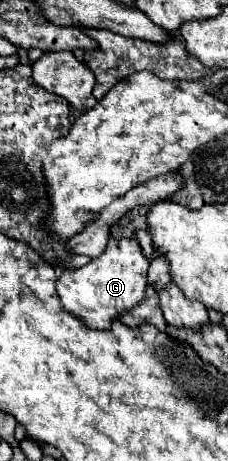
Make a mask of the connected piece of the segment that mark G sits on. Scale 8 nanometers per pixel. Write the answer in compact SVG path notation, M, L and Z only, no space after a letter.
M109 239L105 253L79 269L65 269L57 279L57 295L63 309L81 319L89 329L109 329L119 313L135 307L145 295L149 261L143 257L137 239Z

